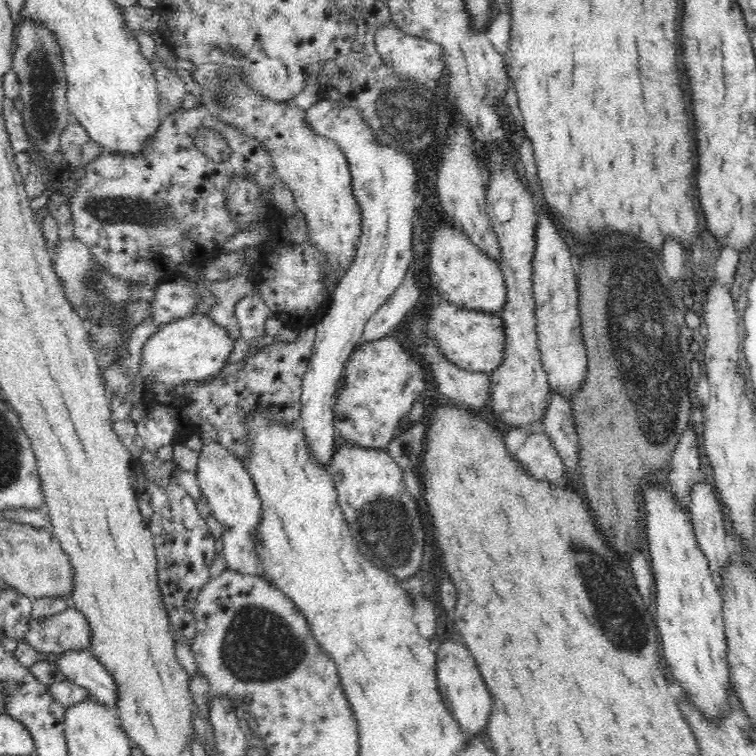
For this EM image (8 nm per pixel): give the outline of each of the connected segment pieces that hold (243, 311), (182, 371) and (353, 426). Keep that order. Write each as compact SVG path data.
M249 295L242 298L235 308L237 325L240 326L240 336L244 340L262 338L264 322L269 317L269 307L261 296Z
M194 314L188 318L178 319L162 325L144 343L141 350L139 364L139 377L153 378L156 382L163 382L166 386L182 384L182 382L200 381L209 376L218 374L222 368L227 366L226 360L234 348L234 340L230 339L225 327L216 324L209 316Z
M395 337L357 345L345 362L343 384L333 400L334 426L338 435L348 443L367 449L386 449L400 420L424 392L426 371L424 364L415 361L404 347L404 342Z

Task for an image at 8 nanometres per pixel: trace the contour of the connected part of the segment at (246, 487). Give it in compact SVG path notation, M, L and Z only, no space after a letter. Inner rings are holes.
M218 442L205 444L199 451L195 472L201 494L211 506L211 514L227 529L239 530L250 537L255 533L262 514L262 501L244 462Z

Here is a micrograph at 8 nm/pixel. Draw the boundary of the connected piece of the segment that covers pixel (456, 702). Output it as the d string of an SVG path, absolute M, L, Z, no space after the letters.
M448 639L440 644L438 653L436 653L436 677L438 678L439 696L446 702L448 711L458 721L460 728L468 735L485 731L484 726L488 722L490 708L492 708L492 698L466 646L458 642L448 642Z

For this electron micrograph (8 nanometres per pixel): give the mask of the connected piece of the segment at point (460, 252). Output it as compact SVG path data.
M438 215L438 224L430 228L429 239L431 243L427 267L434 288L448 296L448 301L455 306L488 314L499 314L507 302L507 286L498 262L480 250L464 234L462 227L442 225L441 215Z

